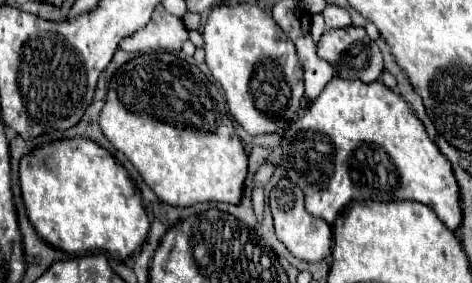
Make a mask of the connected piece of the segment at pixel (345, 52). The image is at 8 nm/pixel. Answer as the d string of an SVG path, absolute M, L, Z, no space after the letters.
M356 26L340 28L340 30L326 30L318 42L318 56L328 60L338 70L340 78L376 82L384 72L384 60L382 60L378 44L368 38L364 28L356 28Z

